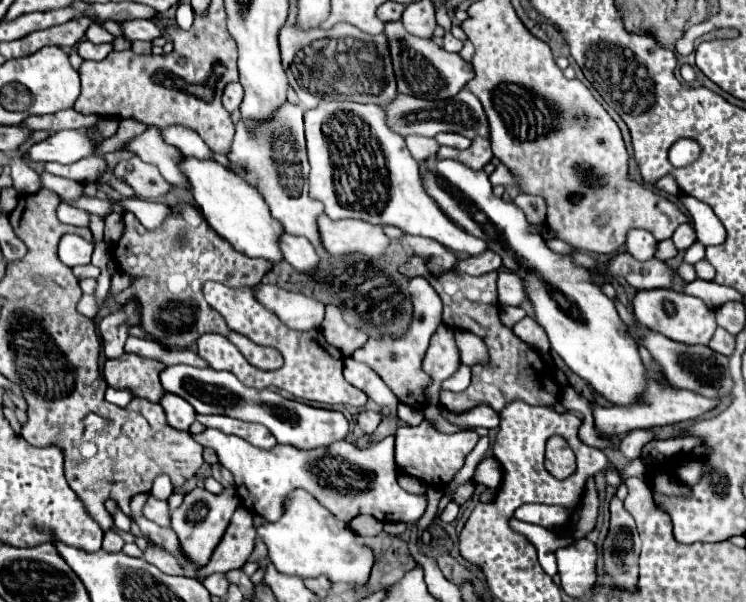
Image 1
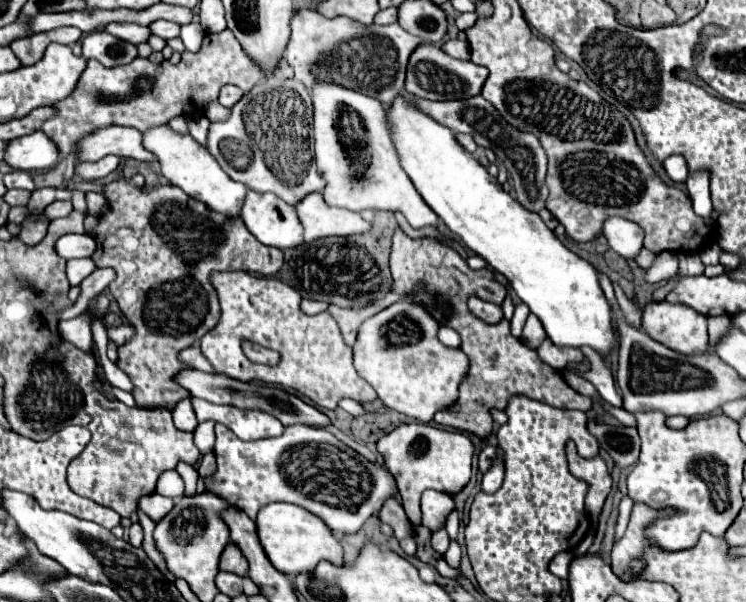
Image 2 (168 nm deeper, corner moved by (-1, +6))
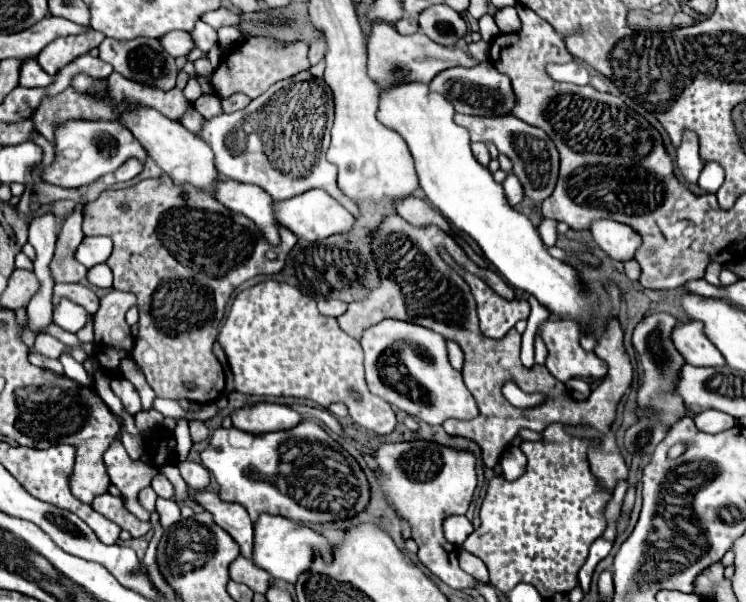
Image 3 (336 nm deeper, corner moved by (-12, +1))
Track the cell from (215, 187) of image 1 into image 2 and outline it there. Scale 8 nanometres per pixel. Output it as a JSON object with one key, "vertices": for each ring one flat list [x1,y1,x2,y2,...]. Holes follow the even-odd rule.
{"vertices":[[167,125,153,127,143,133,143,145,147,151,155,153,161,163,161,175,167,177,173,185,181,187,189,197,205,203,209,209,223,213,225,217,241,217,241,201,249,191,245,185,233,181,215,161,215,157,199,145,191,135,179,135]]}

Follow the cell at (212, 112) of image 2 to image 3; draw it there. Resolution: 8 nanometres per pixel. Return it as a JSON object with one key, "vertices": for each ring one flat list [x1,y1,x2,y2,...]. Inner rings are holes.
{"vertices":[[202,94,196,102,194,108,204,116,204,118,212,118,222,114,222,106,220,106,220,98,214,98,210,94]]}

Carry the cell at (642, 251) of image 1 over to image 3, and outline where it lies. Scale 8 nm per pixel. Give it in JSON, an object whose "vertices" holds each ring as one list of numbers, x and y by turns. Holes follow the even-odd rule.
{"vertices":[[594,220,590,226,594,242,614,260,626,262,634,258,636,248,640,246,640,236,626,224,614,220]]}

